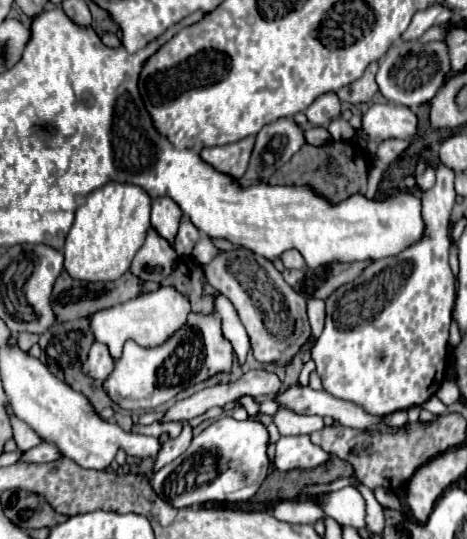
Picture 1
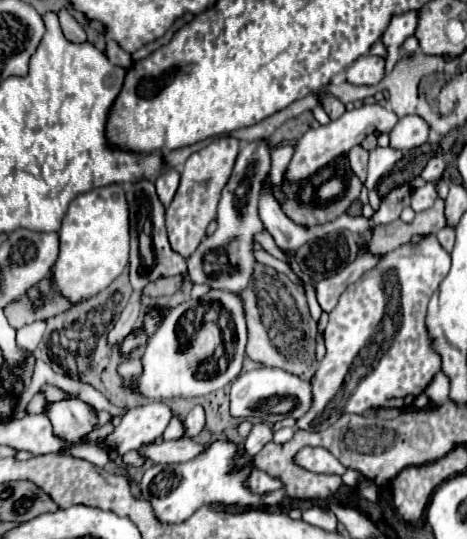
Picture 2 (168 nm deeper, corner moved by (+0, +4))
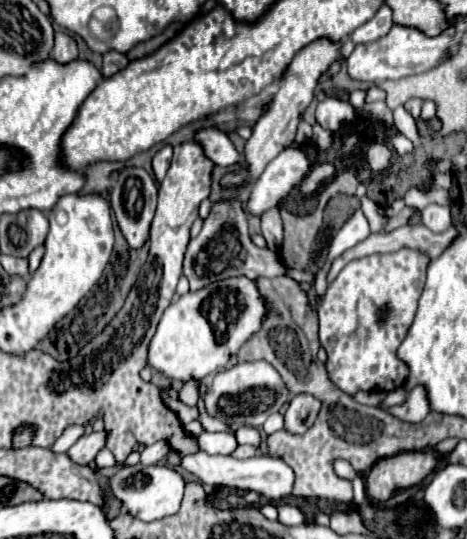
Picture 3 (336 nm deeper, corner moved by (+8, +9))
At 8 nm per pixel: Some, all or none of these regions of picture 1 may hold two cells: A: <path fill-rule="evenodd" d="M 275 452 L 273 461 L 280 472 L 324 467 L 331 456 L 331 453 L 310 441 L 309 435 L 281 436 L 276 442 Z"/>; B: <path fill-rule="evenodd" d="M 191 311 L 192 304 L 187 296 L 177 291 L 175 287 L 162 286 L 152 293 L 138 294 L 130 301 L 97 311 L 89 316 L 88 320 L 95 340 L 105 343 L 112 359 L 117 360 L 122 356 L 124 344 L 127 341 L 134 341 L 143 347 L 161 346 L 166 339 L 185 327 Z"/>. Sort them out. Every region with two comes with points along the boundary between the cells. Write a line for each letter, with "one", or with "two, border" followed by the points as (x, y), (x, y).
A: one
B: one

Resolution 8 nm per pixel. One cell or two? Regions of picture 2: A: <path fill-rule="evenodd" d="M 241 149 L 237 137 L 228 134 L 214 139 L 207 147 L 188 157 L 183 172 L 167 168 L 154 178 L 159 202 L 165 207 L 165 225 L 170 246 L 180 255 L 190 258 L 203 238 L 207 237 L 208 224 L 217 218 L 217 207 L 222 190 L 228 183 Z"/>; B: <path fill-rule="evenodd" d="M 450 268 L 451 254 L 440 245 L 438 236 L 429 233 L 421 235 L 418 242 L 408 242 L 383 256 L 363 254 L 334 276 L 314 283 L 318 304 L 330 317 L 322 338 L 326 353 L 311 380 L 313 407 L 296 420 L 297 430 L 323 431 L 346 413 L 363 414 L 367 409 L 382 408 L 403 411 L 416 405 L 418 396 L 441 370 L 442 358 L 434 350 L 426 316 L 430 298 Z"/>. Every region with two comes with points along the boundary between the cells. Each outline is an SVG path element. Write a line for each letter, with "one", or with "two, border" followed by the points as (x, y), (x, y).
A: two, border (180, 173), (175, 194), (169, 205), (165, 208)
B: two, border (381, 256), (372, 268), (366, 270), (341, 293), (329, 314)

